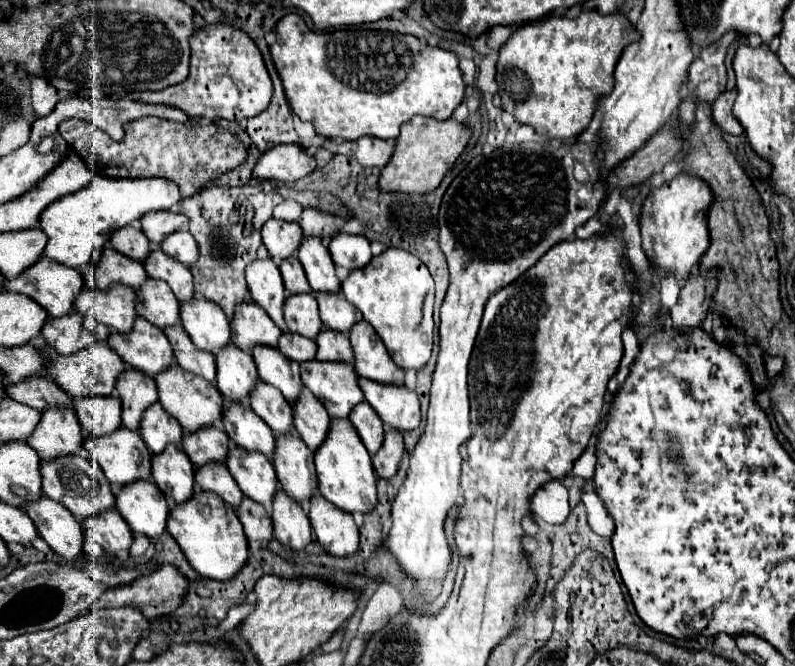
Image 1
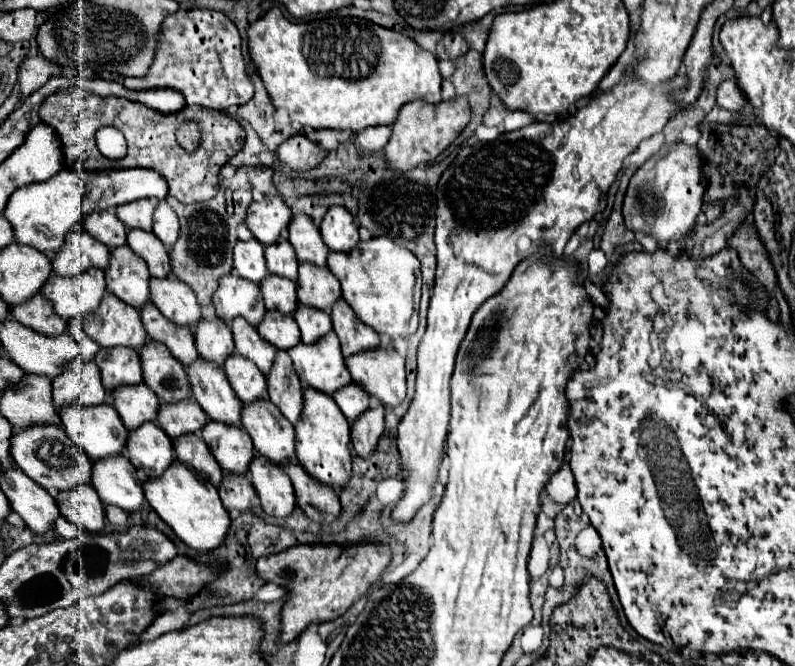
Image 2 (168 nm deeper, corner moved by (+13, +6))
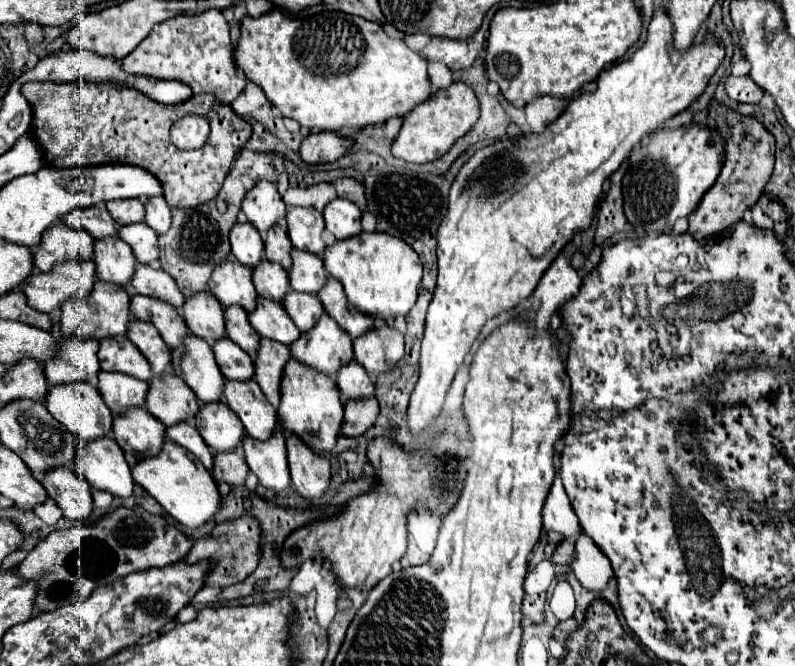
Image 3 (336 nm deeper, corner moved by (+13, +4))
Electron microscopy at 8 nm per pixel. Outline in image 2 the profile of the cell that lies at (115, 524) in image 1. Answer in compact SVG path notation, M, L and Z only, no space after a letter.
M82 483L74 491L60 491L56 497L60 515L90 533L102 533L106 525L104 505L92 485Z

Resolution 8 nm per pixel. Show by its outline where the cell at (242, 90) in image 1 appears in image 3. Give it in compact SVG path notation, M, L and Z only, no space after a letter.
M210 9L194 17L178 15L174 19L156 23L148 37L122 59L122 69L130 75L186 83L192 87L194 95L210 93L218 103L224 105L230 105L246 87L246 77L238 75L234 53L230 49L230 27L218 9Z

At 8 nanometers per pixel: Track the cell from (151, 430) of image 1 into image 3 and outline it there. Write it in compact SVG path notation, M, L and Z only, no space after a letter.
M98 373L98 391L114 415L124 415L134 407L146 405L148 383L122 377L120 373Z

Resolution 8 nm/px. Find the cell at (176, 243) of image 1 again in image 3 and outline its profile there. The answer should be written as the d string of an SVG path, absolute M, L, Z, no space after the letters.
M150 197L146 201L146 225L150 225L158 235L164 235L172 225L172 211L164 197Z

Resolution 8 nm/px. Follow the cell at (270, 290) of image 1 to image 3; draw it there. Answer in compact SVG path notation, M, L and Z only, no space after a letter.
M250 223L234 225L234 229L230 231L230 245L232 245L232 255L250 269L254 269L264 257L262 237Z

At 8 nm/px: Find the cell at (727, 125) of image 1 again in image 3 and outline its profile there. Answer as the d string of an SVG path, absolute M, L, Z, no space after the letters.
M728 77L726 79L726 95L738 103L752 103L756 105L762 99L762 89L750 81L750 77Z

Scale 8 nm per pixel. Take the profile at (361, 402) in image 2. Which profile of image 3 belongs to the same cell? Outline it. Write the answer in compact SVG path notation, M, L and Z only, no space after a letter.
M352 361L342 373L336 377L336 385L344 397L344 401L356 401L362 397L372 397L374 395L374 383L368 377L368 373L358 367L356 361Z

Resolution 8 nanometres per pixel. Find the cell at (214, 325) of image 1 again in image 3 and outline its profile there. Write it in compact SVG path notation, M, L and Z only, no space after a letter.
M138 265L138 271L134 273L134 293L148 295L154 299L160 299L164 303L170 303L174 309L182 309L186 297L178 289L176 281L162 269L154 269L150 265Z

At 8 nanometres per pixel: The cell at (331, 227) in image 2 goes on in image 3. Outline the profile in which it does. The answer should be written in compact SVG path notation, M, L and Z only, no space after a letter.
M334 199L324 209L324 221L326 229L338 239L350 239L362 231L360 227L360 209L346 199Z

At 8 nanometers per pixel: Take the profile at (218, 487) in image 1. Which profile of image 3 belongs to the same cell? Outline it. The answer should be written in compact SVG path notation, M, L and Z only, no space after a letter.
M190 423L174 425L174 429L166 429L166 437L170 441L174 441L176 445L184 447L186 451L190 451L208 471L212 471L214 455L210 453L210 447L202 441L202 437L200 437L200 433L196 431L194 425L190 425Z

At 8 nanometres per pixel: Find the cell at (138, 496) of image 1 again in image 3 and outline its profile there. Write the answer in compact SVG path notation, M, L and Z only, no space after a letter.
M114 439L98 441L98 445L84 445L80 449L80 473L100 491L126 499L134 491L130 465Z

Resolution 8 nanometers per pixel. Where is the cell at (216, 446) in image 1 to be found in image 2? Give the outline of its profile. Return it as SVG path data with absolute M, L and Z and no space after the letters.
M186 399L186 403L162 403L158 409L158 423L170 439L200 431L206 421L202 407L194 399Z

